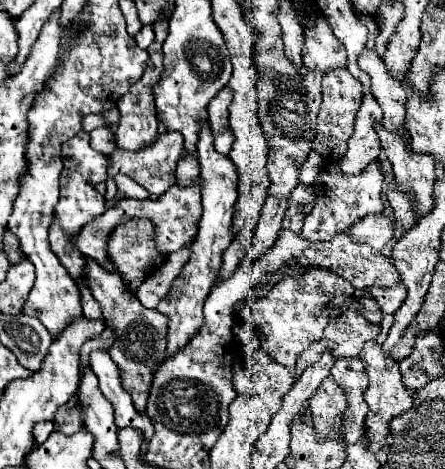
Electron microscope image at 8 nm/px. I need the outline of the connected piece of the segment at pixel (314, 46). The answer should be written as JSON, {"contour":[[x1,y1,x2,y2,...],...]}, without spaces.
{"contour":[[319,16,319,24,315,24,315,32,305,36,303,62,309,70,319,70,327,74,331,68,347,68,347,56,343,52,343,44,331,36,327,24,323,24,323,16]]}

